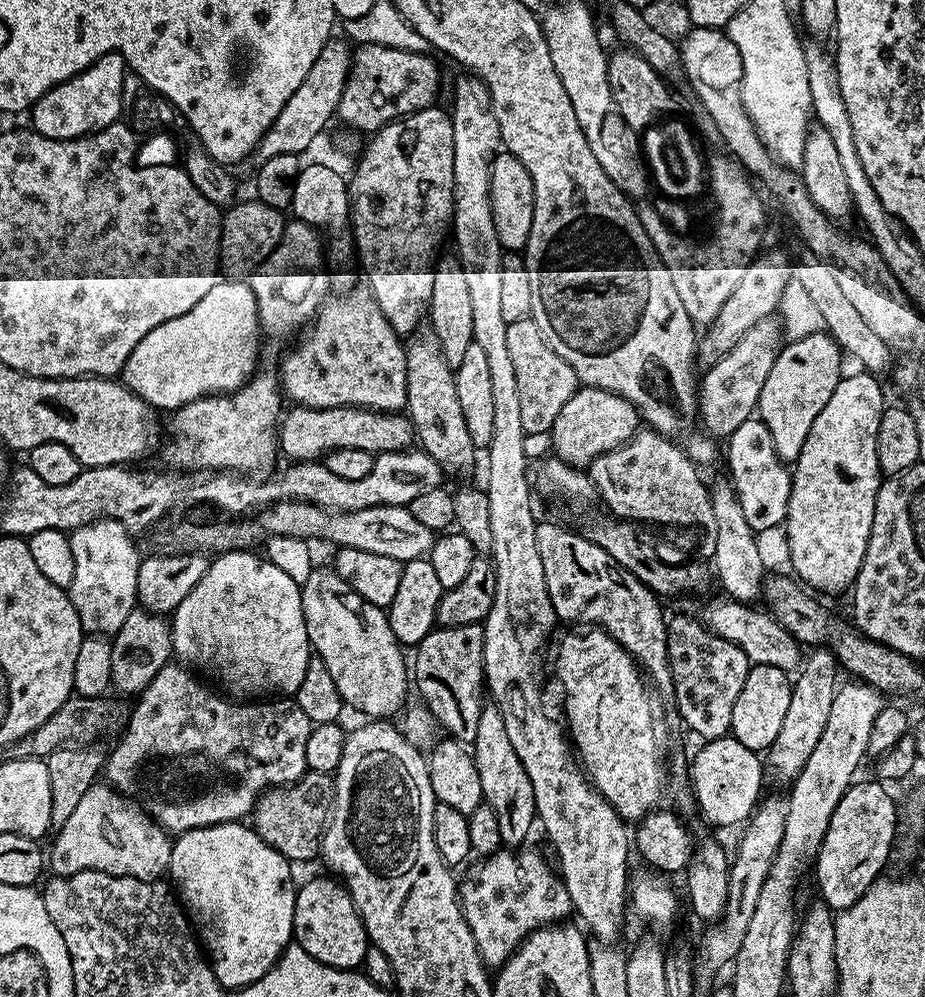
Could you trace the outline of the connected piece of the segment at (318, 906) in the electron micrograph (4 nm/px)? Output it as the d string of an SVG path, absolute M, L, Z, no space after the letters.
M320 876L317 880L308 880L297 887L292 935L295 943L300 944L302 950L306 950L306 954L318 962L331 968L356 970L361 967L370 946L368 932L360 921L352 895L339 879L331 879Z

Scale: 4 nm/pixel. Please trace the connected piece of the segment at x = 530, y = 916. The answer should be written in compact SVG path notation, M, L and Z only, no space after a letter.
M501 850L498 852L493 852L491 855L487 857L488 860L485 864L480 864L477 868L472 868L468 872L468 877L465 880L461 879L458 884L458 895L460 898L460 909L462 910L462 914L466 918L466 922L470 926L470 930L474 934L474 942L478 946L478 954L483 958L485 965L489 969L498 970L503 964L512 957L512 953L516 951L517 948L520 947L521 944L527 940L528 936L535 932L537 928L542 928L550 924L554 924L565 919L564 916L567 912L571 913L573 911L572 903L570 902L570 894L566 890L566 886L564 885L564 881L560 879L559 875L554 871L553 865L552 868L547 864L546 861L543 860L542 857L539 856L536 852L520 852L515 856L515 851L512 850Z

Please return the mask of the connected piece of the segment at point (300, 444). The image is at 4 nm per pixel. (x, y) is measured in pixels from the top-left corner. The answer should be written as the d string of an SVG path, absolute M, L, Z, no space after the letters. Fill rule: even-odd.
M292 406L283 413L278 425L278 448L292 462L316 462L330 452L362 450L379 454L381 452L402 452L413 447L417 439L412 421L400 412L375 412L372 408L305 408Z

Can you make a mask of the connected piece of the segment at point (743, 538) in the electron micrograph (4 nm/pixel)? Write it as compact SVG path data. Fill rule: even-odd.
M731 483L712 484L712 505L714 506L714 522L718 522L718 542L714 542L714 554L710 558L714 576L720 579L727 595L733 600L741 602L756 602L762 596L766 571L758 555L756 533L753 532L750 522L742 515L742 506L736 497L736 491ZM716 567L716 572L715 568Z

